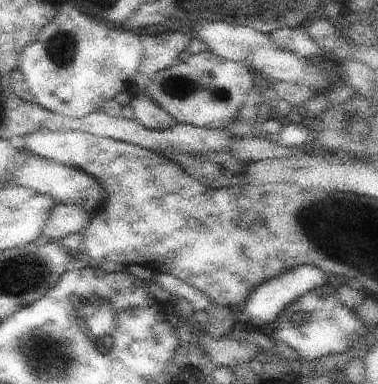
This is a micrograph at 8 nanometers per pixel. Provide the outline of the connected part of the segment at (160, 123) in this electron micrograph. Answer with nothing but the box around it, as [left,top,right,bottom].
[129,93,178,131]

